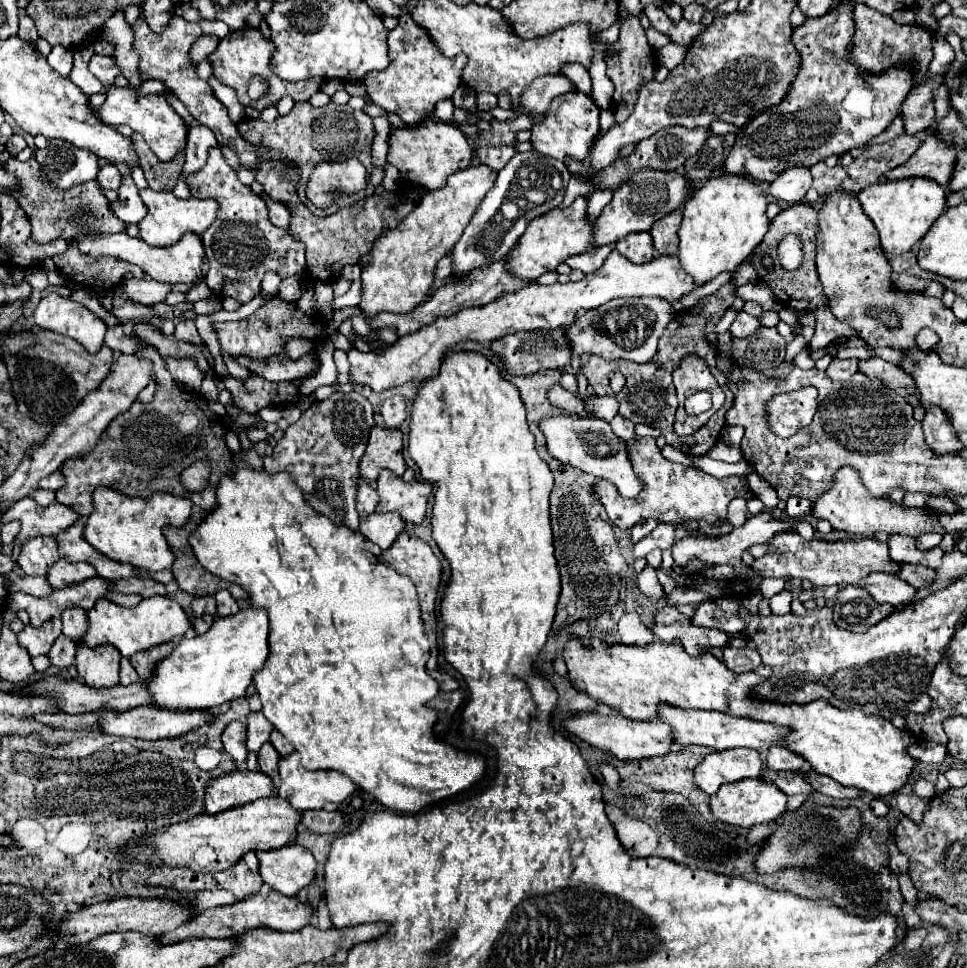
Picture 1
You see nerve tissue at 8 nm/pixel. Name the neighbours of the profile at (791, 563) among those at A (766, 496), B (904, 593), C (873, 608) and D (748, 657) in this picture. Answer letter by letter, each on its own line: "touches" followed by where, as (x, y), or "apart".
A: apart
B: touches (880, 572)
C: touches (851, 585)
D: apart

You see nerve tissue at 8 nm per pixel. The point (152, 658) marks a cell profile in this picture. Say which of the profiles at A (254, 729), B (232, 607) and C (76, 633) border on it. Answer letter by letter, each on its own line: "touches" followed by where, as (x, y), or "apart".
A: apart
B: apart
C: apart

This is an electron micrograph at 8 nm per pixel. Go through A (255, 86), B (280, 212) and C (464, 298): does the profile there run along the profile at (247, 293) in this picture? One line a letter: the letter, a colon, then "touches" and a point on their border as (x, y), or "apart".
A: apart
B: touches (271, 221)
C: apart

